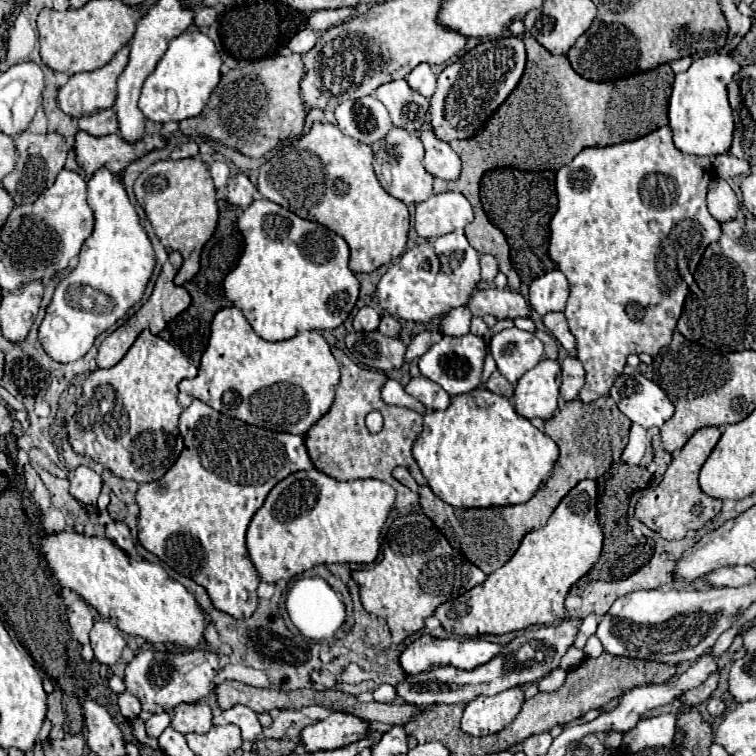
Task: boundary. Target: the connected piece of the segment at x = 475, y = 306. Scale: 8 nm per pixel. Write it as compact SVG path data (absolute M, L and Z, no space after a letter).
M473 288L473 294L469 294L467 308L473 316L485 316L493 314L497 320L505 318L517 318L517 316L529 316L529 304L527 300L509 288Z

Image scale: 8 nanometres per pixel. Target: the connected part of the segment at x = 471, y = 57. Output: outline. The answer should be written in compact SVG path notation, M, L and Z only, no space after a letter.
M519 36L481 42L449 64L437 76L437 90L431 96L431 128L443 142L471 138L489 116L507 100L525 70L525 46Z

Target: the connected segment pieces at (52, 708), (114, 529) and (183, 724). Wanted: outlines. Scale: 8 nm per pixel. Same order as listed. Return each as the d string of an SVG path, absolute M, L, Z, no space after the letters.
M51 692L47 696L47 718L53 722L53 728L51 728L51 734L49 738L63 738L65 732L63 732L63 722L65 722L65 712L63 712L63 706L61 706L61 692Z
M123 522L107 524L107 538L113 544L117 544L121 550L125 550L127 554L135 552L135 544L133 544L133 538L131 538L131 532L129 532L127 524L123 524Z
M197 702L197 704L179 704L173 710L173 720L171 720L171 728L175 728L181 734L205 734L213 724L211 724L211 708L205 702Z

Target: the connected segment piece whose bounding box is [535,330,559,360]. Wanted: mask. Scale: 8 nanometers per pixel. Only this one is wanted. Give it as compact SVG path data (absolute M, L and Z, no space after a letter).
M535 330L535 336L545 344L545 358L551 358L551 360L557 360L559 356L559 346L557 346L557 340L553 336L549 336L545 330Z

